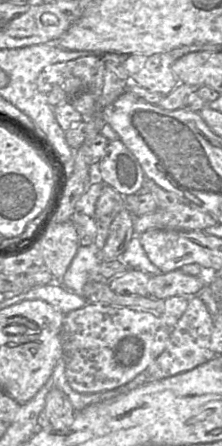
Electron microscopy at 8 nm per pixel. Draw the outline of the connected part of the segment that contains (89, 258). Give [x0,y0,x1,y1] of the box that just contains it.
[61,244,110,297]

